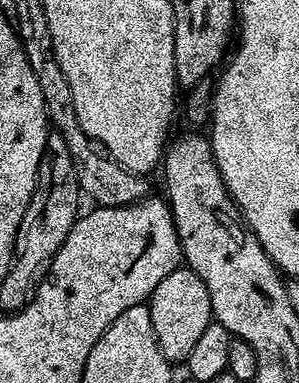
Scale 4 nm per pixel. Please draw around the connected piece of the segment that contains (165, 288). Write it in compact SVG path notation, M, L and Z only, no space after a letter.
M186 266L173 270L173 274L165 274L161 282L157 282L157 290L149 298L153 330L159 343L161 354L168 362L186 362L193 346L199 341L205 326L213 323L209 290L205 290L205 282L197 278L197 274Z

